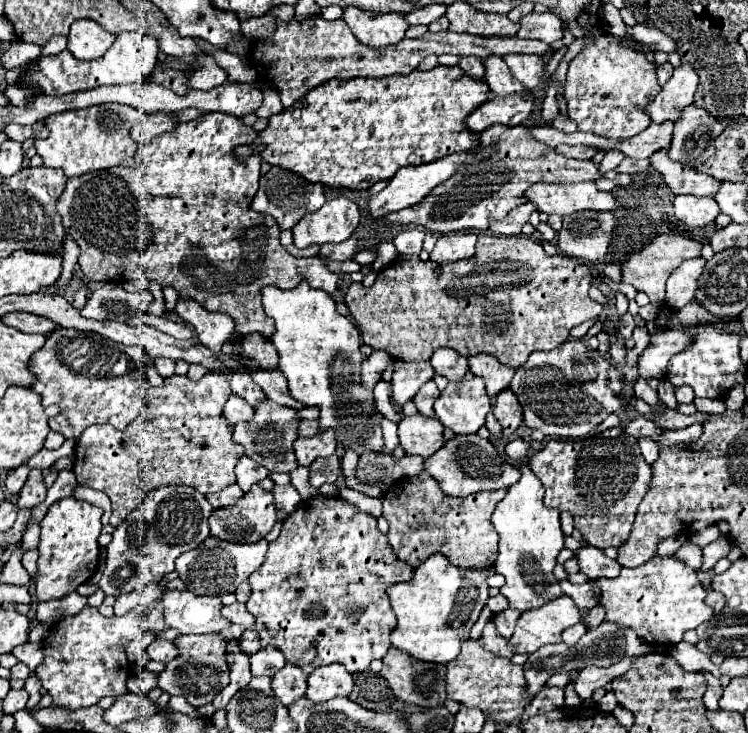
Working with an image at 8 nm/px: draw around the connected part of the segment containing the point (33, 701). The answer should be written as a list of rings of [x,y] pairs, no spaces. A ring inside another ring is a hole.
[[[28,678],[24,688],[26,688],[26,692],[30,694],[30,700],[28,700],[28,708],[34,708],[34,706],[40,702],[40,698],[42,698],[42,696],[40,696],[40,688],[42,688],[42,686],[40,686],[38,678]]]

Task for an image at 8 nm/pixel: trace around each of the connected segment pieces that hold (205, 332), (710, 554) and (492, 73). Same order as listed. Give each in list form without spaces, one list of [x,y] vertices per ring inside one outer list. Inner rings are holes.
[[[178,298],[174,310],[182,320],[194,324],[198,340],[212,352],[220,352],[222,344],[230,338],[234,330],[234,320],[228,314],[208,312],[192,298]]]
[[[720,538],[720,540],[712,542],[712,544],[708,544],[706,548],[702,548],[702,552],[704,552],[704,562],[702,562],[700,572],[712,570],[714,564],[728,554],[728,550],[730,550],[730,542],[728,542],[726,538]]]
[[[490,54],[488,58],[482,60],[484,64],[484,70],[486,70],[486,82],[492,90],[492,94],[496,96],[508,96],[508,94],[514,94],[514,92],[526,92],[526,88],[512,78],[506,62],[494,54]]]

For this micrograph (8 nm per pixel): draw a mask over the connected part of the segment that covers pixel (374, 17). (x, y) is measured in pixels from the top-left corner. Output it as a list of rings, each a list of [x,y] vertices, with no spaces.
[[[356,6],[346,8],[342,18],[348,22],[350,30],[362,44],[374,48],[400,42],[410,26],[402,14],[378,14]]]

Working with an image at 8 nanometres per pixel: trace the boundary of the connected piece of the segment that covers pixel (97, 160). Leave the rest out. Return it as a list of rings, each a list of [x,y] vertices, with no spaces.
[[[100,104],[84,110],[52,114],[44,120],[50,130],[48,138],[36,138],[34,146],[44,160],[44,166],[62,168],[68,178],[112,166],[134,166],[132,156],[136,154],[138,146],[134,138],[130,138],[130,126],[134,126],[134,122],[138,122],[142,116],[144,114],[138,108],[124,104]]]

